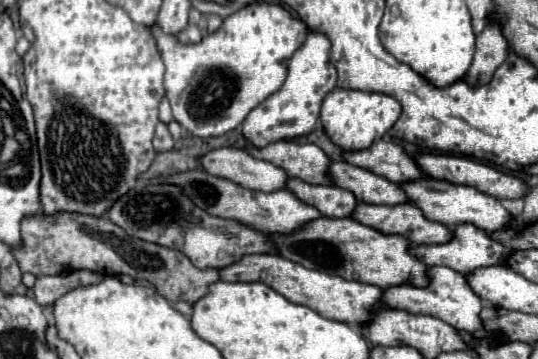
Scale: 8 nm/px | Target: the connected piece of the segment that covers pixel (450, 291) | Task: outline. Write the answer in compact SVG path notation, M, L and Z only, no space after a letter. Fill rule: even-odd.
M430 267L430 285L426 289L418 289L412 285L398 285L394 289L384 291L384 305L390 309L402 309L408 313L420 313L438 317L448 325L454 325L458 331L474 333L482 329L482 299L472 291L464 273L458 273L450 267Z

